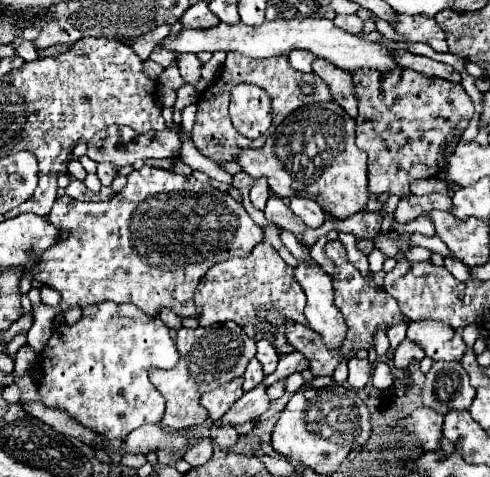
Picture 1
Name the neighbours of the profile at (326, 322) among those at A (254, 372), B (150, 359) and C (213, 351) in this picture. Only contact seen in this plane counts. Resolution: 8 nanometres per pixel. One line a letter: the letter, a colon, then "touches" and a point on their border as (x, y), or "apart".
A: apart
B: apart
C: apart

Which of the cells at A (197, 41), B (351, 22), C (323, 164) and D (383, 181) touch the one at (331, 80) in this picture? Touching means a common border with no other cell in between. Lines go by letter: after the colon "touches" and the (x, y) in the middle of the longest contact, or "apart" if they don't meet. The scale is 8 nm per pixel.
A: touches (334, 65)
B: apart
C: touches (343, 108)
D: touches (354, 96)

